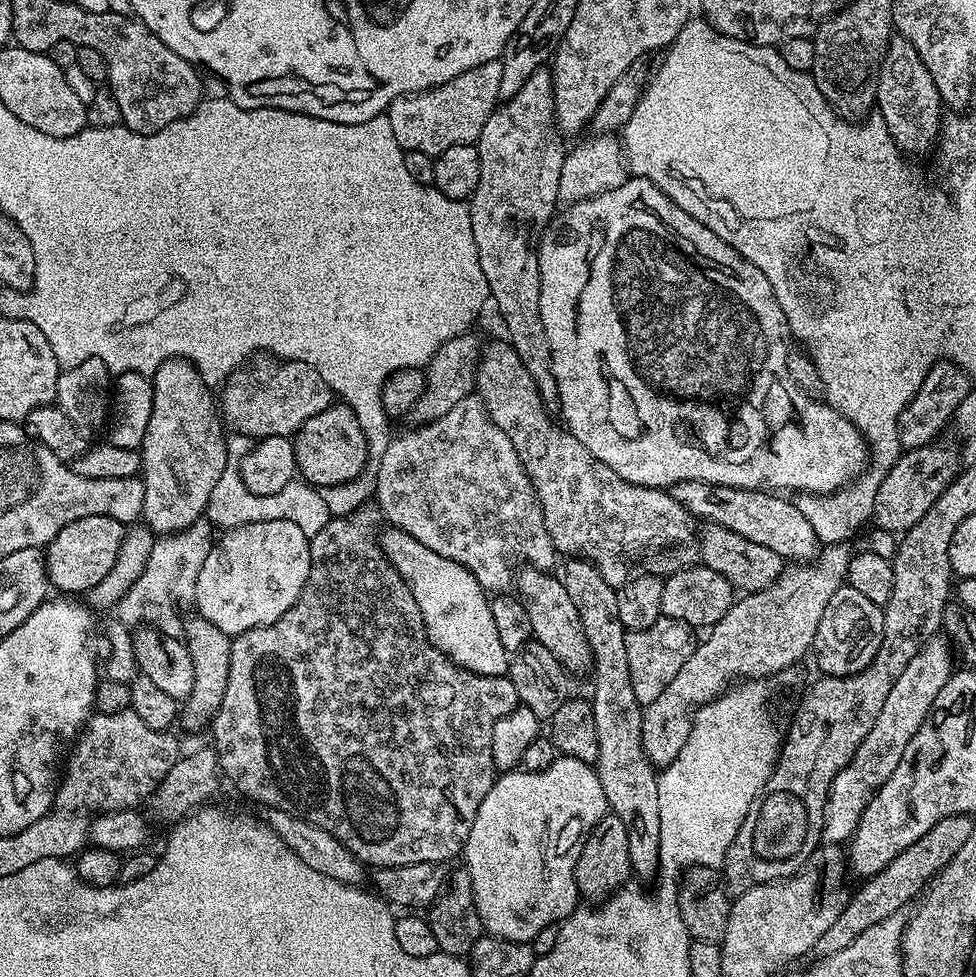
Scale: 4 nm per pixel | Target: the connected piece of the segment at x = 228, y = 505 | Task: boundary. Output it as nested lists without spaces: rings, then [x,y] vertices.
[[[229,466],[218,478],[218,486],[210,494],[206,519],[212,523],[213,529],[231,530],[238,526],[246,526],[250,522],[270,522],[271,520],[285,520],[294,522],[302,534],[311,537],[326,526],[330,519],[329,512],[324,502],[322,502],[319,488],[297,478],[291,484],[282,486],[278,494],[266,494],[265,496],[255,496],[250,490],[246,490],[246,482],[242,482],[239,467]]]

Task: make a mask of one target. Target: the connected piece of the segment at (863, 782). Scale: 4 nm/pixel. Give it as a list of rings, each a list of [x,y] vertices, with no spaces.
[[[940,639],[926,641],[918,650],[918,654],[914,654],[914,658],[906,662],[906,670],[898,674],[898,682],[890,686],[890,695],[887,696],[886,702],[882,702],[882,711],[874,722],[874,730],[870,730],[870,734],[862,738],[862,746],[858,746],[851,762],[836,773],[825,808],[823,837],[827,843],[842,844],[851,839],[862,810],[874,798],[874,794],[883,786],[886,778],[894,774],[898,762],[902,762],[902,754],[906,754],[906,746],[910,746],[910,738],[918,734],[922,722],[932,708],[934,698],[938,698],[938,690],[942,690],[942,686],[946,686],[946,682],[952,676],[953,649],[947,639]]]

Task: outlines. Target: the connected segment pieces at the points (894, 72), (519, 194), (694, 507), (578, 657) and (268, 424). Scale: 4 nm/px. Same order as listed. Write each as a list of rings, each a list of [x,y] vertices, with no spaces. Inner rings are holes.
[[[893,37],[885,48],[876,78],[876,105],[877,113],[886,122],[890,136],[901,152],[911,156],[933,149],[940,135],[944,103],[925,63],[904,37]]]
[[[543,66],[534,74],[530,74],[530,78],[526,78],[526,84],[522,86],[522,90],[518,90],[518,94],[503,101],[492,111],[490,118],[486,118],[486,126],[482,126],[482,134],[475,142],[480,163],[478,186],[468,204],[472,247],[478,254],[478,263],[482,266],[487,295],[496,299],[496,308],[508,327],[507,343],[511,344],[518,358],[522,358],[522,366],[530,370],[530,378],[534,378],[534,386],[538,386],[538,394],[545,408],[552,414],[559,413],[560,395],[552,369],[550,342],[542,326],[542,286],[538,250],[542,233],[557,215],[556,204],[558,205],[560,200],[558,182],[562,178],[562,162],[566,155],[566,143],[564,144],[563,139],[565,140],[565,137],[556,125],[552,74]]]
[[[697,480],[678,482],[672,485],[670,491],[674,502],[678,502],[678,506],[685,508],[694,518],[700,519],[701,516],[701,521],[726,526],[726,530],[734,530],[734,534],[742,534],[742,538],[758,542],[758,546],[770,546],[770,550],[774,550],[774,554],[781,556],[785,562],[808,562],[817,555],[818,541],[814,528],[806,522],[796,503],[775,491],[731,488]]]
[[[524,566],[521,569],[515,577],[514,588],[519,599],[524,602],[535,643],[546,646],[546,650],[550,650],[550,654],[558,658],[565,672],[591,673],[593,669],[590,642],[586,640],[586,630],[582,630],[582,618],[578,618],[578,609],[574,602],[570,602],[570,594],[566,594],[563,579],[543,568]]]
[[[256,358],[236,369],[218,392],[223,423],[233,433],[256,440],[268,436],[295,437],[306,421],[314,418],[314,414],[322,414],[333,402],[332,389],[313,364],[275,358]]]

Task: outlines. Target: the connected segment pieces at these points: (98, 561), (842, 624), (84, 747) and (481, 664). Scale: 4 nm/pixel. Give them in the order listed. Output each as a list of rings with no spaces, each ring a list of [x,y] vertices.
[[[91,516],[78,518],[78,522],[70,522],[70,526],[62,526],[58,534],[44,552],[44,565],[48,571],[48,583],[60,594],[86,594],[106,574],[110,574],[111,567],[118,558],[118,550],[122,550],[122,538],[126,531],[125,525],[114,518],[105,516]]]
[[[843,586],[834,593],[823,611],[822,620],[814,636],[811,655],[825,676],[853,676],[861,672],[878,654],[884,633],[884,609],[858,594],[858,590]]]
[[[131,710],[119,712],[118,714],[106,714],[96,712],[84,726],[84,731],[80,733],[71,749],[72,757],[67,757],[66,771],[59,781],[56,790],[55,807],[59,811],[86,812],[88,808],[93,812],[114,812],[118,809],[139,809],[140,803],[147,801],[155,793],[158,787],[170,774],[174,762],[178,762],[182,755],[182,749],[178,741],[172,737],[171,731],[159,732],[151,726],[146,726],[142,718]]]
[[[385,527],[378,539],[384,557],[392,563],[394,570],[398,570],[406,586],[410,586],[410,594],[414,594],[414,602],[418,602],[418,610],[422,610],[424,631],[428,633],[432,644],[445,652],[458,666],[474,674],[505,675],[510,653],[498,639],[490,596],[478,578],[474,578],[466,566],[458,566],[458,562],[450,562],[450,558],[434,554],[430,546],[422,546],[418,538],[410,538],[410,534],[400,528]]]

